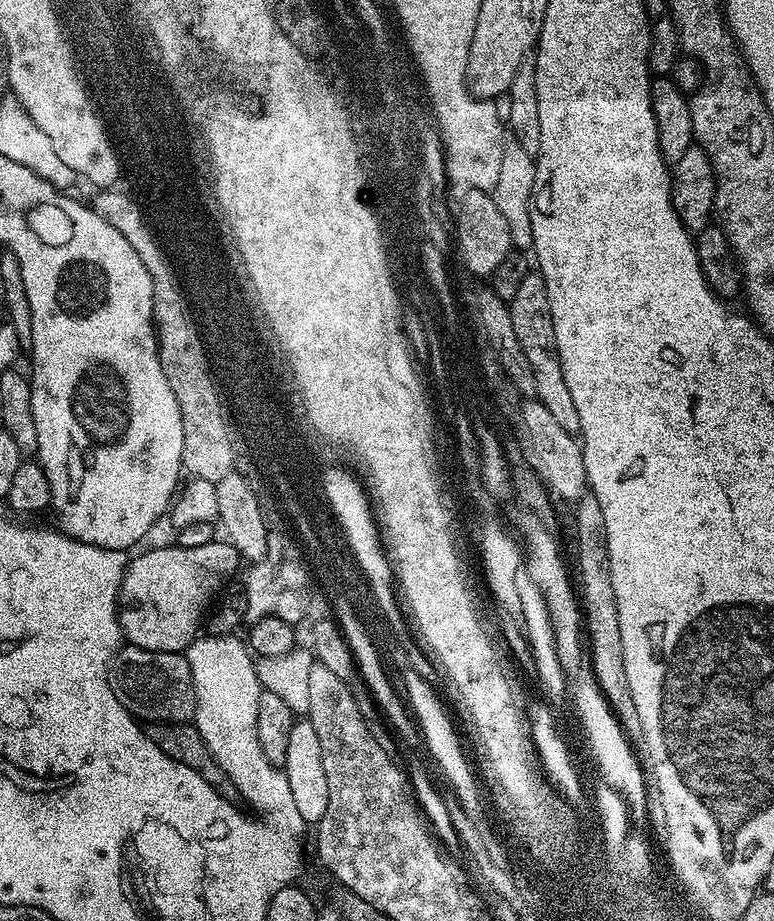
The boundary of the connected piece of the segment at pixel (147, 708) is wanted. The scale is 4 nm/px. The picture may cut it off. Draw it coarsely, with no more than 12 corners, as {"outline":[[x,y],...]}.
{"outline":[[124,646],[108,681],[137,721],[196,715],[187,655]]}

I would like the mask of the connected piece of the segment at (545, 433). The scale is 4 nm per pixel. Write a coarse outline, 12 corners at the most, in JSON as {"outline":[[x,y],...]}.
{"outline":[[538,399],[523,401],[535,475],[553,497],[588,488],[581,441]]}

